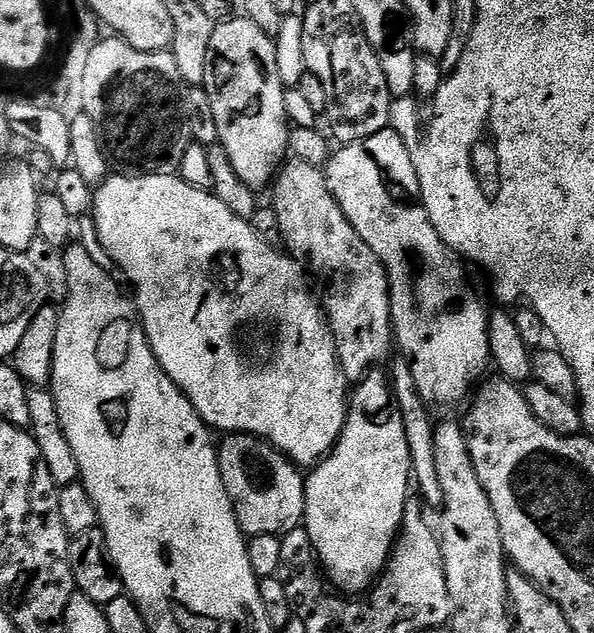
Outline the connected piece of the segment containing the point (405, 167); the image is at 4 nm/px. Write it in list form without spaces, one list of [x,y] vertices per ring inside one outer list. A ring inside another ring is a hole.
[[[395,128],[378,131],[370,135],[370,139],[356,145],[337,148],[337,153],[335,150],[329,156],[323,174],[332,198],[356,234],[364,240],[365,247],[378,258],[388,273],[392,291],[394,339],[398,344],[398,353],[408,360],[410,375],[414,375],[422,400],[432,407],[456,405],[473,392],[472,381],[479,382],[485,376],[483,373],[490,369],[490,313],[484,310],[483,303],[476,298],[475,287],[464,278],[465,266],[445,245],[434,223],[428,221],[428,212],[419,198],[420,184],[412,165],[412,149],[404,141],[407,140]]]

